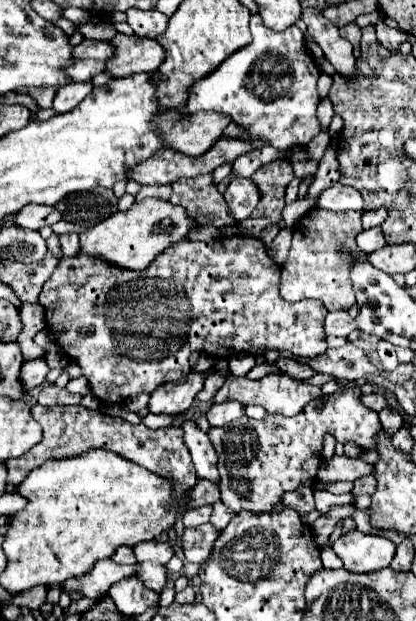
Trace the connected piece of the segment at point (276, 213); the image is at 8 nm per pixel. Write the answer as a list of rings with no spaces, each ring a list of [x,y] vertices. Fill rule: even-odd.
[[[274,160],[252,174],[252,182],[260,190],[260,202],[254,212],[238,224],[244,236],[258,238],[268,224],[278,224],[282,220],[284,190],[292,178],[292,166],[286,160]]]

